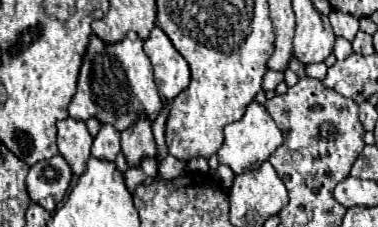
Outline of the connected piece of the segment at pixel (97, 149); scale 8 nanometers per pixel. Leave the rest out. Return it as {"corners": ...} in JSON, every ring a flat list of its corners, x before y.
{"corners":[[101,126,97,138,93,140,93,148,91,148,91,156,99,158,99,160,107,160,113,162,115,156,119,154,121,146,119,146,119,132,113,130,113,126]]}

